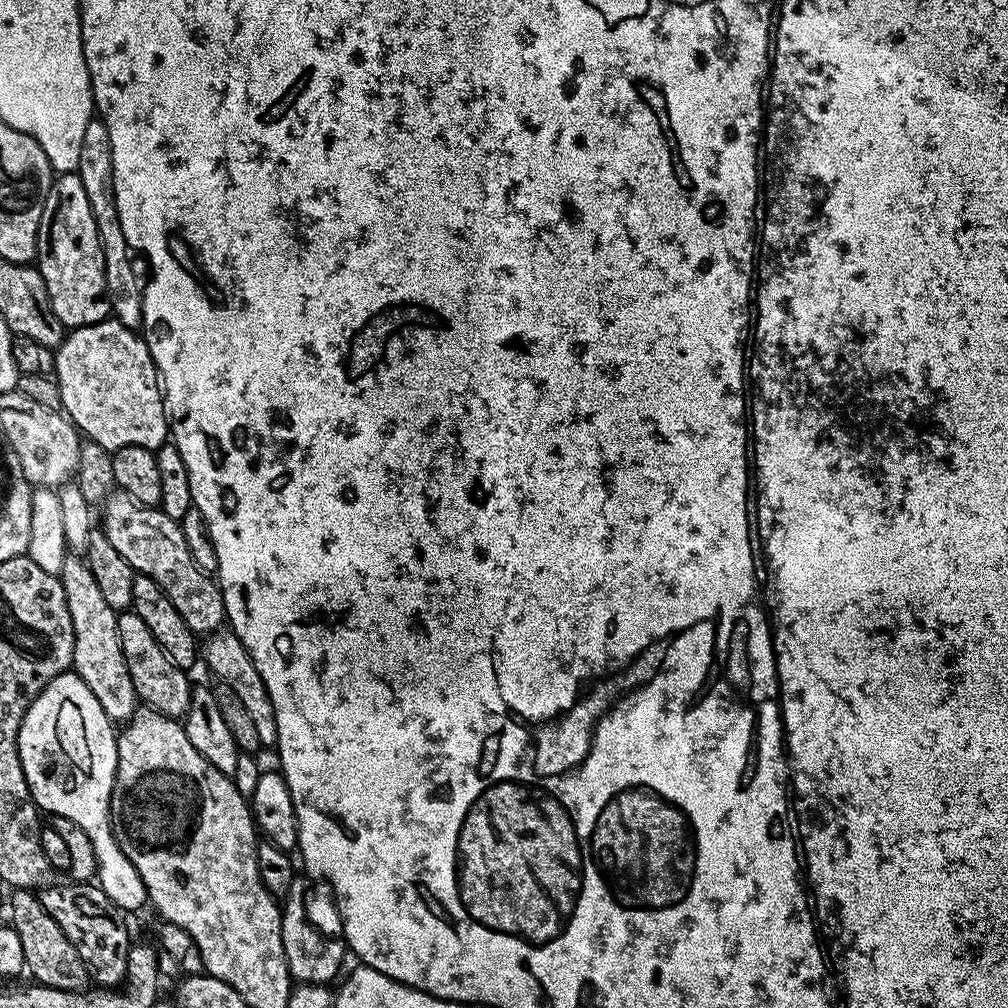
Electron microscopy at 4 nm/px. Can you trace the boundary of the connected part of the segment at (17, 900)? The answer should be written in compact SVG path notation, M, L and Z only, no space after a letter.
M18 888L11 893L8 908L12 911L10 927L18 930L18 938L26 953L26 972L33 976L37 985L57 988L63 992L78 992L90 984L90 969L79 957L78 950L62 932L62 927L46 912L39 895L27 888Z

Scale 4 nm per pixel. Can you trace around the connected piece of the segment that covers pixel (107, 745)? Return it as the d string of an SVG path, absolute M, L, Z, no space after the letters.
M65 670L32 699L32 705L26 710L16 735L16 749L24 771L24 783L28 785L33 804L41 813L48 812L49 817L68 818L75 826L82 828L86 838L94 842L96 876L100 889L121 913L129 914L128 912L138 911L143 904L147 905L149 898L142 878L138 878L138 870L134 870L130 858L126 858L126 854L118 846L116 835L112 833L110 802L118 766L117 735L114 721L106 714L106 710L102 710L90 686L86 686L86 682L82 682L82 678L74 670Z

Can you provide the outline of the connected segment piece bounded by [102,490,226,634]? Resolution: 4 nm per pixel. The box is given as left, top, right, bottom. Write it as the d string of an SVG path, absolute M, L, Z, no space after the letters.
M114 490L108 495L108 499L102 505L102 511L104 511L102 531L106 534L106 538L110 538L114 550L118 550L118 554L122 554L122 558L126 558L126 562L130 562L130 566L135 572L154 578L154 582L158 582L158 586L162 586L166 598L170 598L170 602L174 602L178 614L182 614L186 626L190 626L192 632L207 634L217 631L225 623L224 594L220 591L220 585L209 573L196 568L194 558L190 554L190 546L186 546L186 538L182 538L182 530L177 521L170 519L166 513L160 511L159 507L142 506L138 502L134 502L134 498L130 498L130 494L119 490Z

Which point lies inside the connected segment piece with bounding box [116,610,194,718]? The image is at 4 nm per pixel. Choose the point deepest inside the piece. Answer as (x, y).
(165, 688)

